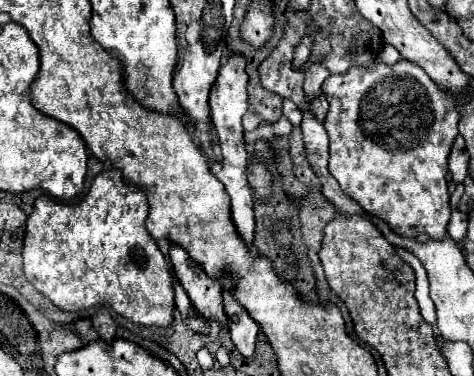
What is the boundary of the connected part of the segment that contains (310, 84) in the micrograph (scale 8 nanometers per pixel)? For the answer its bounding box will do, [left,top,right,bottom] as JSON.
[304,64,330,100]

